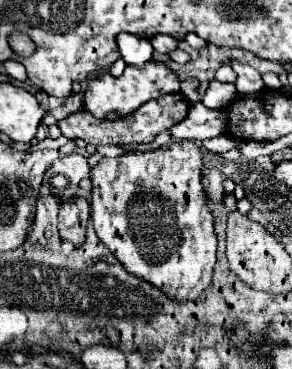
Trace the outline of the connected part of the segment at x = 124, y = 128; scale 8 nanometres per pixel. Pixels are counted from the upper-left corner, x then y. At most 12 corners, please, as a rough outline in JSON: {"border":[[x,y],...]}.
{"border":[[183,94],[149,100],[115,122],[79,112],[59,120],[67,138],[151,142],[189,112]]}

